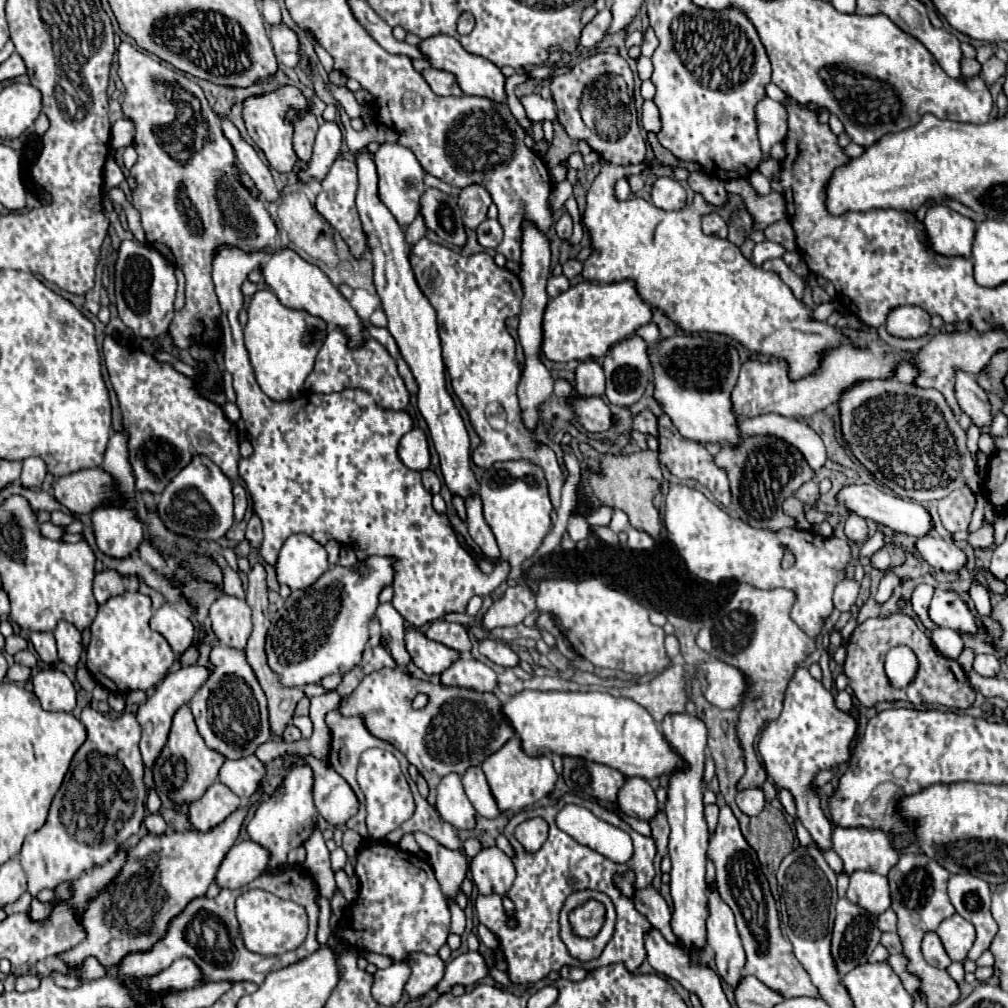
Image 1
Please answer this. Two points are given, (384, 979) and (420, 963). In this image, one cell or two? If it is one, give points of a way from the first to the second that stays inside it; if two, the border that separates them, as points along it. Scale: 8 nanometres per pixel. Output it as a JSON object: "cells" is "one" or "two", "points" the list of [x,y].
{"cells":"two","points":[[404,992],[406,983],[409,981],[411,975],[411,969],[405,961]]}

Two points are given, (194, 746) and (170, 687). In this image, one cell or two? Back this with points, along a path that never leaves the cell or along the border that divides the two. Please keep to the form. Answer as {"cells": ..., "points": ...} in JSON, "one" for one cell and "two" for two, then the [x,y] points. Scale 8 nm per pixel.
{"cells":"two","points":[[151,765],[158,759],[161,750],[163,750],[167,743],[173,716],[181,706],[188,705]]}

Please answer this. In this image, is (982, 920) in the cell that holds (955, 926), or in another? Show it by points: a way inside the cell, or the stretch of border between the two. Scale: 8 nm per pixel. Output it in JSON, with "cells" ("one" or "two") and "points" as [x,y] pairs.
{"cells":"two","points":[[956,913],[971,922],[976,930],[976,938],[973,947],[969,950],[968,958]]}

